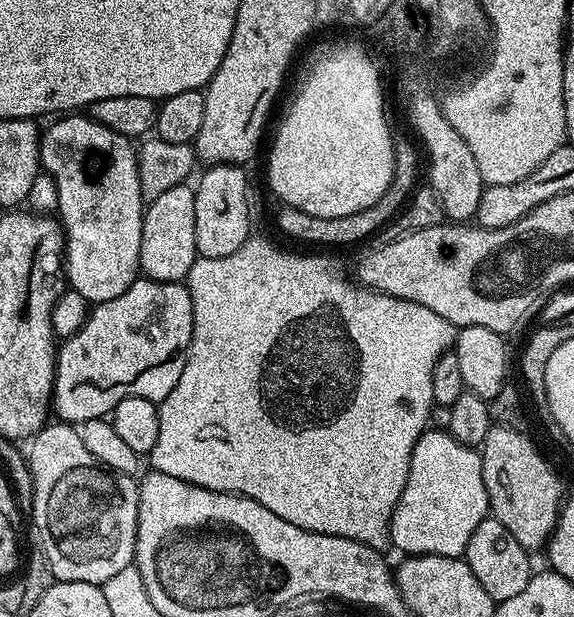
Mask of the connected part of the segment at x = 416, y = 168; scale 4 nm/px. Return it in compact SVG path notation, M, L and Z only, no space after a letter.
M397 135L394 140L396 146L396 161L394 174L390 186L386 186L386 194L374 202L374 206L366 206L366 210L358 210L358 214L350 214L342 218L318 218L314 214L306 214L297 208L281 207L276 216L276 224L292 240L301 240L304 244L333 244L340 248L343 244L356 244L367 236L375 237L380 229L393 219L408 203L414 189L417 187L416 175L421 175L420 160L416 157L416 148L406 137Z

